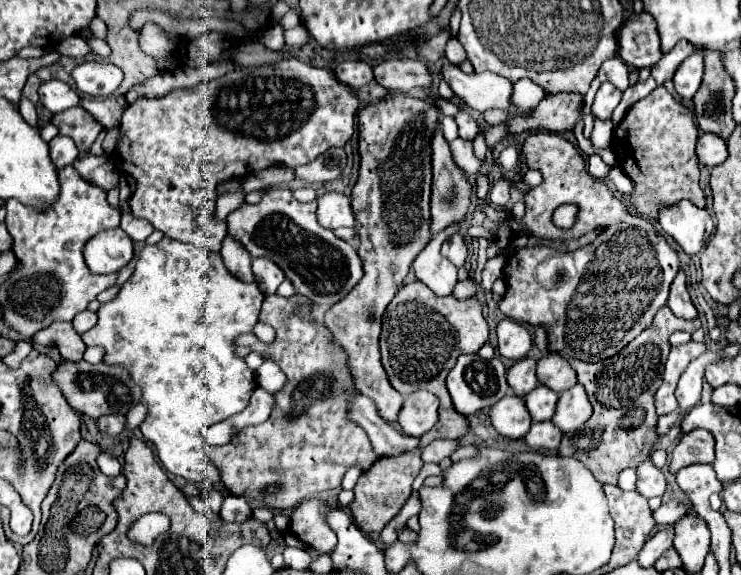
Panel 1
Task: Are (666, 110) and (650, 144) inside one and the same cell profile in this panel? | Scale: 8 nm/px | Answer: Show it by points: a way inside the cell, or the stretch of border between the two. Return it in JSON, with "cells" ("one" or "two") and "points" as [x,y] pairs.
{"cells":"one","points":[[659,127]]}

